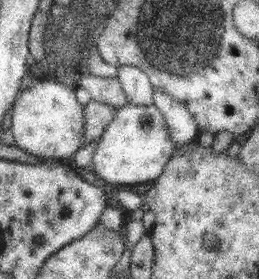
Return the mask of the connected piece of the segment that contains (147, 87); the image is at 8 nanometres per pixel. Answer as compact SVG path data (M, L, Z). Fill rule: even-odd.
M120 66L118 79L131 103L149 106L154 103L155 88L149 76L138 66Z

